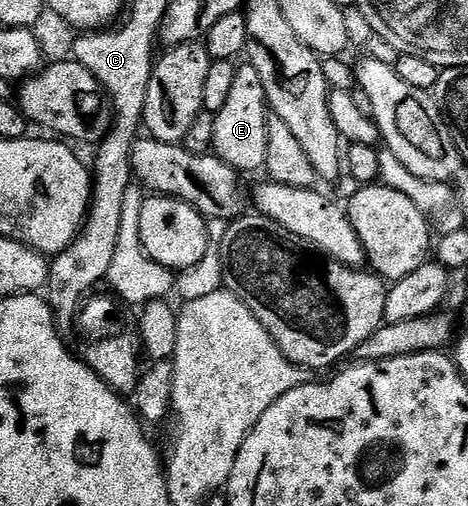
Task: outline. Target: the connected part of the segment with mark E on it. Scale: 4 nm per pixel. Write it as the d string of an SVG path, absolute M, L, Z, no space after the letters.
M249 64L240 65L233 76L233 89L225 99L225 108L221 108L221 112L215 115L213 132L215 157L240 172L262 171L265 167L265 152L269 148L268 113L265 84L261 84L261 76L257 73L257 68Z

